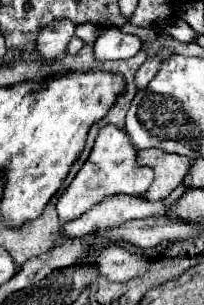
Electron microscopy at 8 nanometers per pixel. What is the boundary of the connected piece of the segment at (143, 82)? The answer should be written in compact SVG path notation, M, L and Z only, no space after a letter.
M152 56L152 58L148 58L140 68L138 68L138 72L136 72L136 86L138 88L146 88L148 86L148 82L158 74L158 70L160 70L160 62L162 62L162 58L160 56Z

